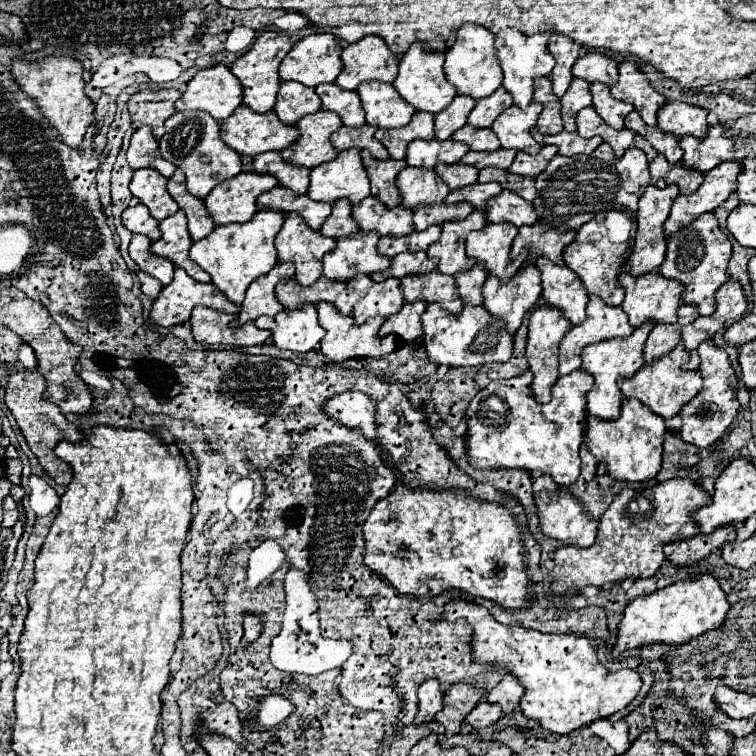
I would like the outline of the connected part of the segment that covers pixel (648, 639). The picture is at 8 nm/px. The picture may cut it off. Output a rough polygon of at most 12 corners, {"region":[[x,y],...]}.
{"region":[[711,574],[625,608],[613,656],[687,644],[731,604]]}

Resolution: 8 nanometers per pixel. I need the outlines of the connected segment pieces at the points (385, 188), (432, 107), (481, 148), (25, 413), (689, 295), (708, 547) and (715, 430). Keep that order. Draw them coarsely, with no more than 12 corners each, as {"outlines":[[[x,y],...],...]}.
{"outlines":[[[361,152],[371,194],[399,206],[395,178],[405,160],[375,160]],[[415,42],[395,90],[417,110],[441,112],[457,96],[445,54]],[[465,124],[451,138],[467,142],[471,150],[501,148],[491,128]],[[37,370],[13,372],[5,404],[41,468],[67,486],[73,470],[53,450],[81,430],[43,400]],[[713,212],[667,240],[661,274],[715,312],[731,242]],[[733,526],[667,544],[673,564],[695,564],[725,542],[735,540]],[[701,342],[703,390],[681,408],[679,434],[707,448],[739,408],[723,348]]]}

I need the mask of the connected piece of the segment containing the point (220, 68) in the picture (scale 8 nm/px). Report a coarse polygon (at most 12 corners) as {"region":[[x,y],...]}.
{"region":[[229,66],[203,68],[175,102],[225,120],[243,100]]}

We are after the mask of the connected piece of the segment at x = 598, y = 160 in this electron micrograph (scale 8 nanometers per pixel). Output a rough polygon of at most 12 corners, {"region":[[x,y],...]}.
{"region":[[643,150],[551,158],[537,176],[541,222],[579,230],[619,206],[637,212]]}

